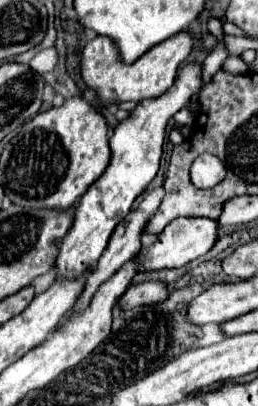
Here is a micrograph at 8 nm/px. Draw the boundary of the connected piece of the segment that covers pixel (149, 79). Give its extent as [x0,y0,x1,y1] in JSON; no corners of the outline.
[82,30,196,102]

